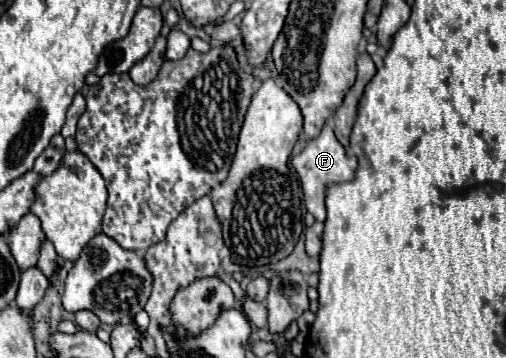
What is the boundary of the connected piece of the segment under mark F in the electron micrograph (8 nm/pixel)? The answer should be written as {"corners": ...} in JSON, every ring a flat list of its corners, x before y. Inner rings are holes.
{"corners":[[324,125,320,135,310,139,306,143,306,147,296,157,292,157,292,167,296,169,296,173,300,177,300,185,302,185,302,193,304,193,304,205,306,205,308,213,312,213,316,221,324,221,326,219,326,209,324,209,326,185,350,181,354,177,354,171,356,171,356,157,348,157,344,147,334,137,332,127]]}

